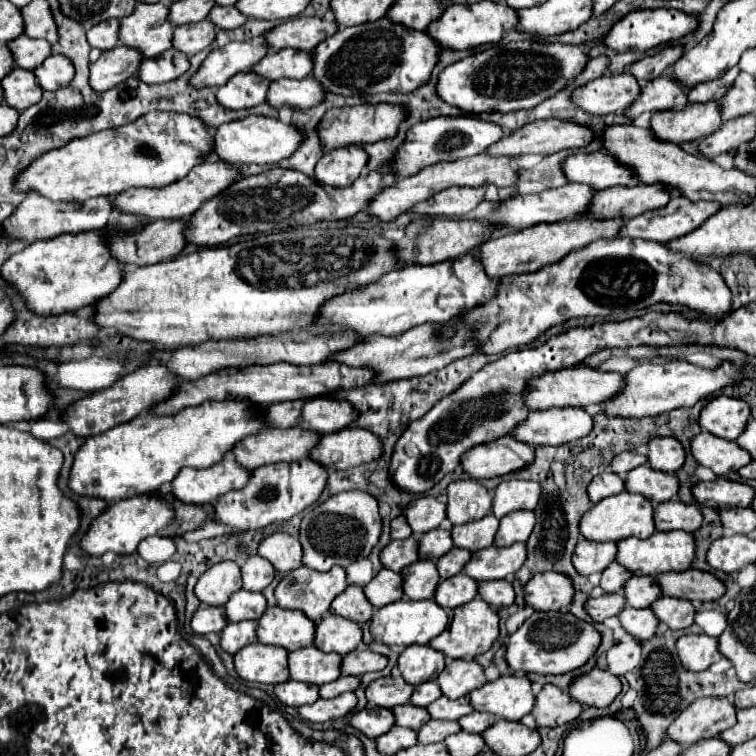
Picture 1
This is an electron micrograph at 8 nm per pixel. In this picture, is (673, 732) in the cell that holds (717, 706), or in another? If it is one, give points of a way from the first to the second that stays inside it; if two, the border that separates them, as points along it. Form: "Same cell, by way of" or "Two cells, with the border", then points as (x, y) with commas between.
Same cell, by way of (689, 734)

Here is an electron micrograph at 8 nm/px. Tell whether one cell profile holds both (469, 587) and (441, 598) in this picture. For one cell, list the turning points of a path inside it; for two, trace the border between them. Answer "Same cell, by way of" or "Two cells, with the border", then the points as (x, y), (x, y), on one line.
Same cell, by way of (462, 594), (441, 594)

